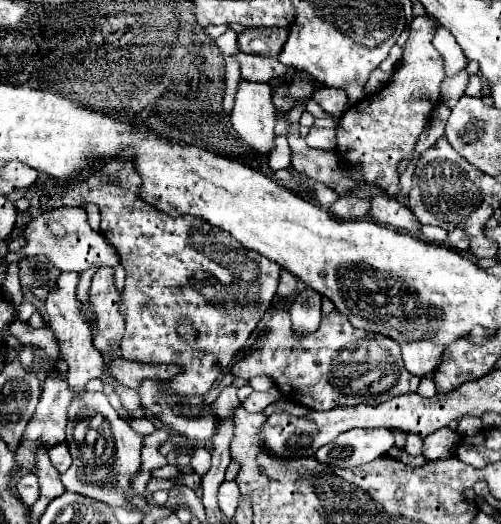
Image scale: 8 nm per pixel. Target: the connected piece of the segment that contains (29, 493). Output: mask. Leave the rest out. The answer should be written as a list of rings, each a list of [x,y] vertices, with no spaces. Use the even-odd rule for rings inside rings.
[[[28,473],[28,475],[22,475],[16,483],[16,489],[18,489],[18,497],[20,501],[24,501],[24,505],[32,507],[38,499],[38,477],[34,473]]]

